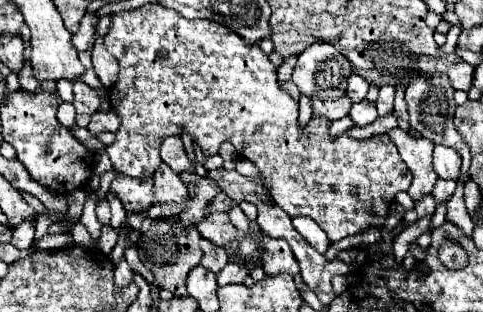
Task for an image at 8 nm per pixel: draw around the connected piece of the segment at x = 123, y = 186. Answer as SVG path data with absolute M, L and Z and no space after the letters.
M117 174L111 182L111 190L121 200L125 212L147 212L153 206L153 180L133 180L129 176Z

